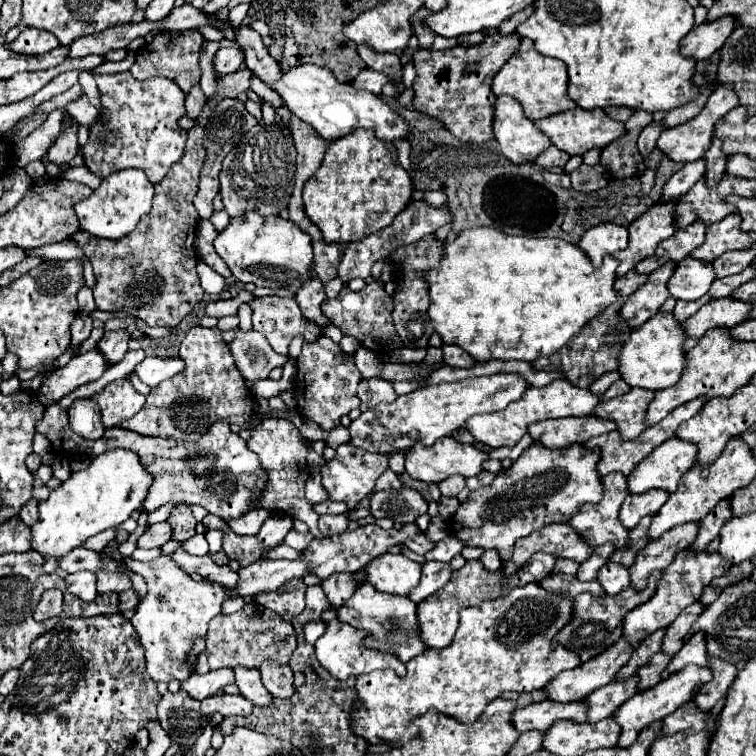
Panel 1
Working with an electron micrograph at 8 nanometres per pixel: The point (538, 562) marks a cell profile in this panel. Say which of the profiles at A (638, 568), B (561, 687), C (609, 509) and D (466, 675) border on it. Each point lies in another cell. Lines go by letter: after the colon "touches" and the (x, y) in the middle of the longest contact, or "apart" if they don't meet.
A: apart
B: apart
C: apart
D: touches (529, 583)

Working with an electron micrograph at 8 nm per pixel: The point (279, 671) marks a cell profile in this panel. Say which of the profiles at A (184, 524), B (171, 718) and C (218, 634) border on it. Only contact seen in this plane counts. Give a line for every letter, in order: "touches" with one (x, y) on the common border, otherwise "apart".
A: apart
B: apart
C: touches (272, 659)

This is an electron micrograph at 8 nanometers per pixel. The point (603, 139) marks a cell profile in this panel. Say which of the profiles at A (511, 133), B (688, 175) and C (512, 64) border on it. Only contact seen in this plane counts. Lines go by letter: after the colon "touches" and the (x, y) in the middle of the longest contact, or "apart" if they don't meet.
A: touches (543, 133)
B: apart
C: touches (555, 113)

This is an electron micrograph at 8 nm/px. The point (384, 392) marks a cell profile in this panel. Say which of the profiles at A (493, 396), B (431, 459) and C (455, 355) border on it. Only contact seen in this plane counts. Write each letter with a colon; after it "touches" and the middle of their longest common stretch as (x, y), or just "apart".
A: touches (384, 402)
B: apart
C: apart

